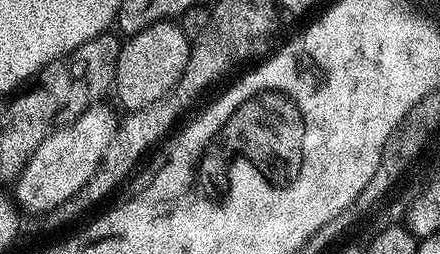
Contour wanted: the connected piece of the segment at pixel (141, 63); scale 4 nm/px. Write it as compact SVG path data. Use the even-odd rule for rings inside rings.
M160 20L128 37L121 45L115 85L115 96L117 92L117 100L125 107L124 111L130 113L151 106L151 102L159 102L159 98L166 96L187 66L190 47L190 37L185 36L180 23L173 20Z

